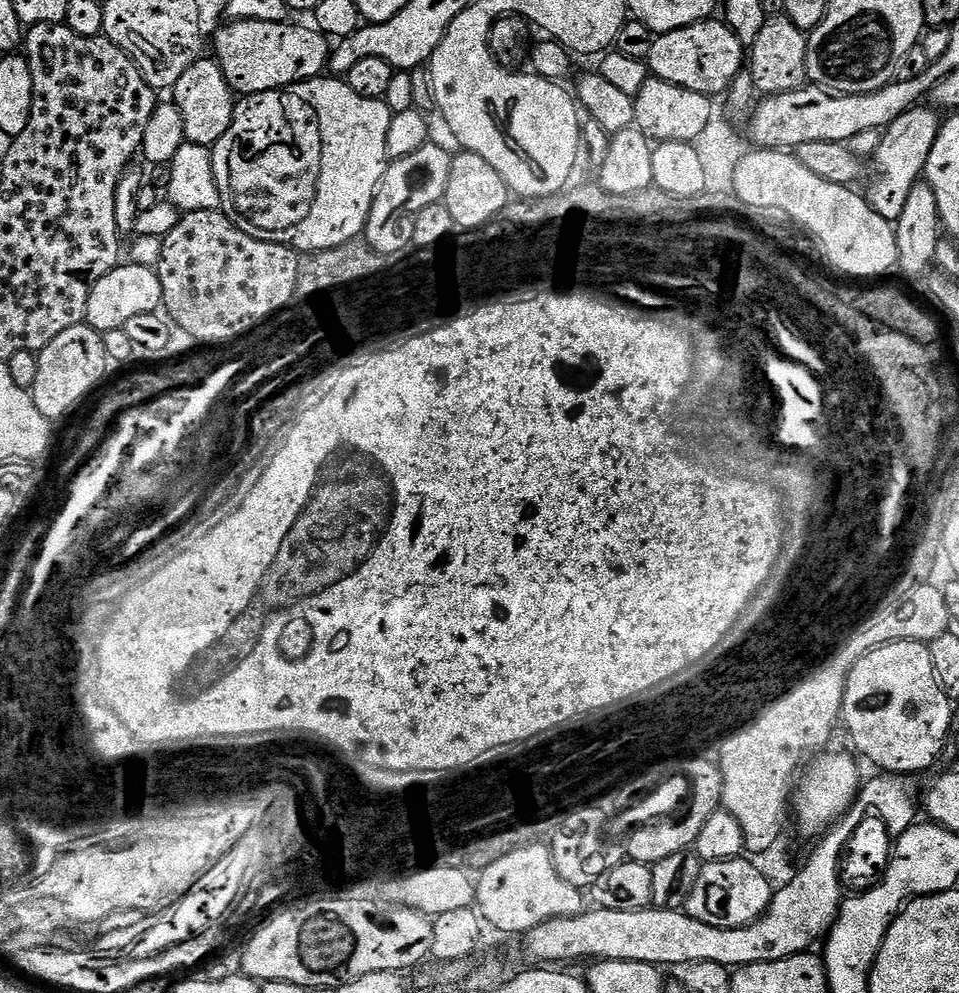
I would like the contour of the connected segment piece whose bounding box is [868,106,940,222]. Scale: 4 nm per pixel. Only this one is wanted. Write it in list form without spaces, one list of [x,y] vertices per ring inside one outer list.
[[[924,107],[911,108],[906,114],[902,114],[901,118],[896,118],[891,126],[883,131],[880,146],[874,157],[876,179],[870,184],[868,201],[876,213],[890,222],[899,220],[902,210],[905,209],[906,199],[923,173],[939,132],[939,113],[931,107]]]

